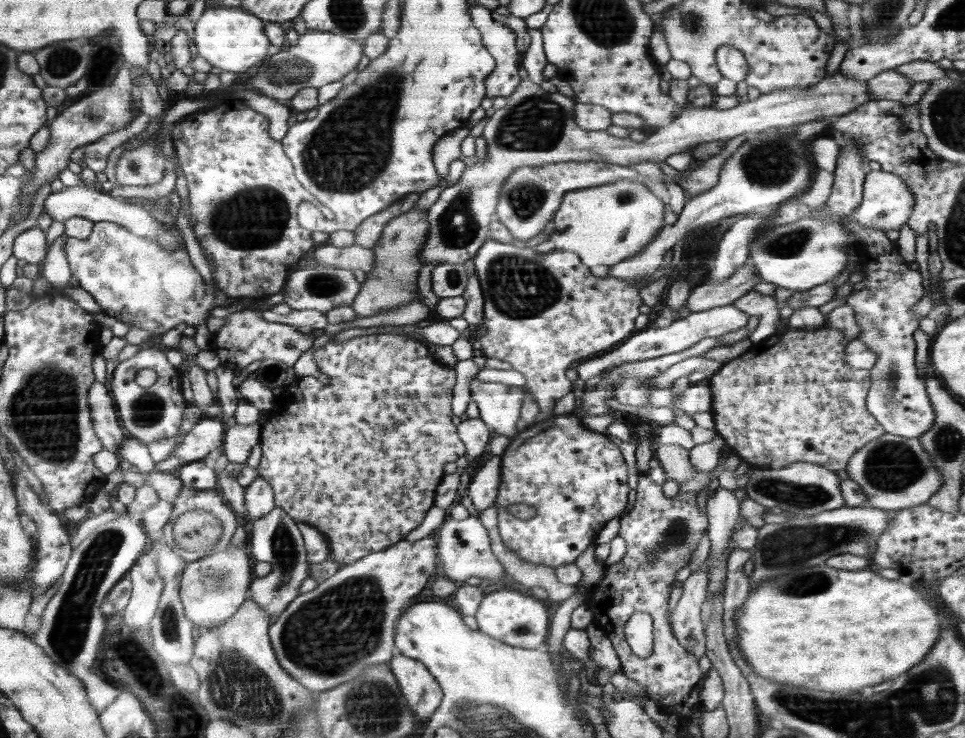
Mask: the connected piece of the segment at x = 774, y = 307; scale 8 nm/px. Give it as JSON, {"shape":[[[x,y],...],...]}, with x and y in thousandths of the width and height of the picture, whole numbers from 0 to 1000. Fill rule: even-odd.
{"shape":[[[779,393],[762,407],[758,413],[777,428],[788,430],[785,442],[775,455],[781,470],[790,467],[804,451],[803,436],[808,431],[807,419],[809,416],[809,408],[805,401],[792,400]]]}

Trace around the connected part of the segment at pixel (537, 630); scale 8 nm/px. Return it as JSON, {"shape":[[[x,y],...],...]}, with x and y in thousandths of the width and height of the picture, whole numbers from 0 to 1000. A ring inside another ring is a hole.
{"shape":[[[516,799],[506,805],[491,835],[495,846],[495,855],[514,863],[527,874],[539,878],[555,879],[568,862],[568,829],[562,816],[543,808],[535,799]]]}

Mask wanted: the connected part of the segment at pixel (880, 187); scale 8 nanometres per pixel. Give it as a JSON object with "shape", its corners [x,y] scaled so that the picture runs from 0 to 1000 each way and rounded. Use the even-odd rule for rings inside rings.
{"shape":[[[913,228],[898,236],[894,252],[894,274],[884,293],[895,309],[906,309],[920,314],[933,312],[933,308],[944,295],[948,279],[948,264],[940,253],[939,245],[924,233],[916,233]]]}

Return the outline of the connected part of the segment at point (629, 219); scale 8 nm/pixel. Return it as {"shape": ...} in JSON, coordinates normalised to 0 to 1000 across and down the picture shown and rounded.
{"shape":[[[639,244],[588,262],[589,266],[583,266],[584,282],[572,298],[576,312],[571,322],[576,337],[597,341],[610,362],[620,358],[633,362],[661,346],[679,322],[680,312],[686,309],[688,274],[664,247]]]}

